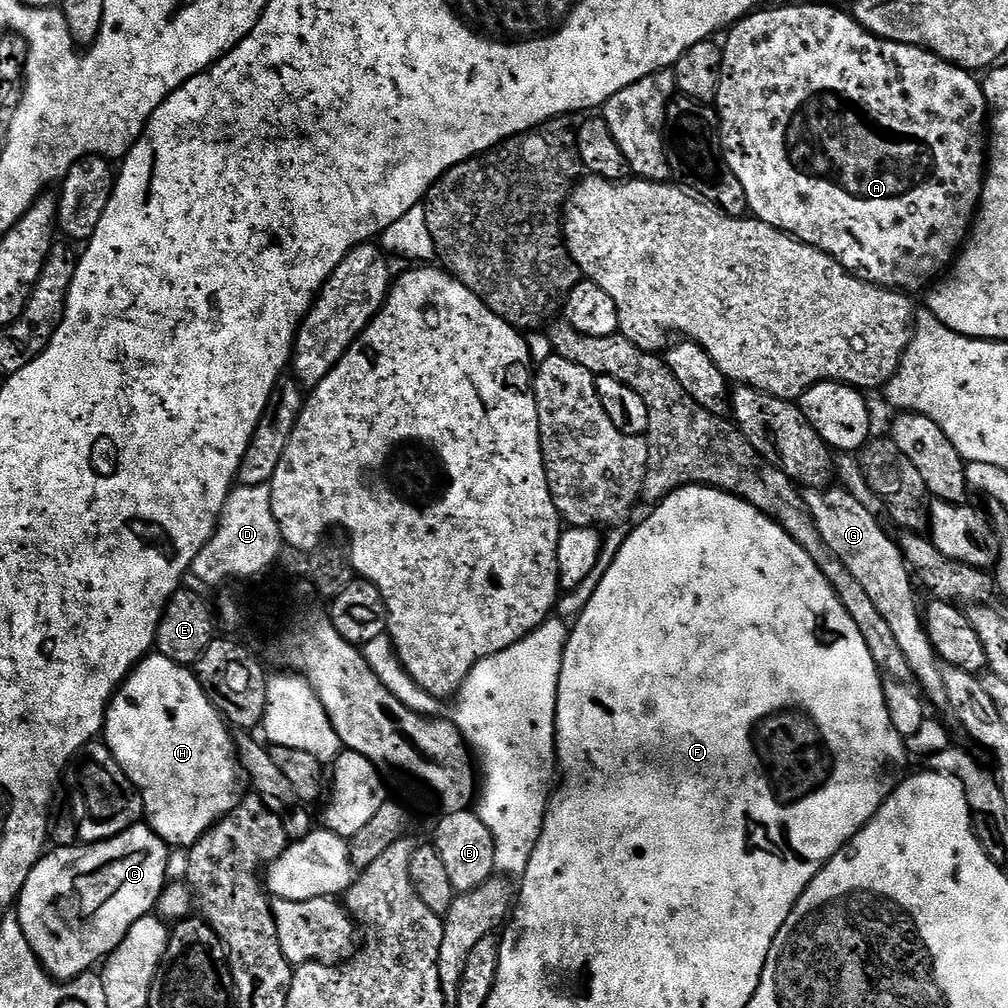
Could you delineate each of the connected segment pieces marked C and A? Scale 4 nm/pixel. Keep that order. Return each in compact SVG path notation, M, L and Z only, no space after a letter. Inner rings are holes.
M137 822L114 838L75 847L45 851L14 905L30 950L57 982L78 978L107 960L130 926L159 905L168 880L169 845L147 823Z
M792 2L785 8L766 8L748 13L743 20L737 20L727 29L728 41L722 44L722 74L714 105L724 157L730 170L734 170L734 178L738 178L742 186L748 212L763 224L780 228L803 244L832 256L847 272L861 280L868 280L881 288L923 289L953 263L980 206L986 175L986 117L989 115L983 83L967 68L947 64L925 48L880 39L863 28L855 16L831 8L828 2L821 2L818 6Z

